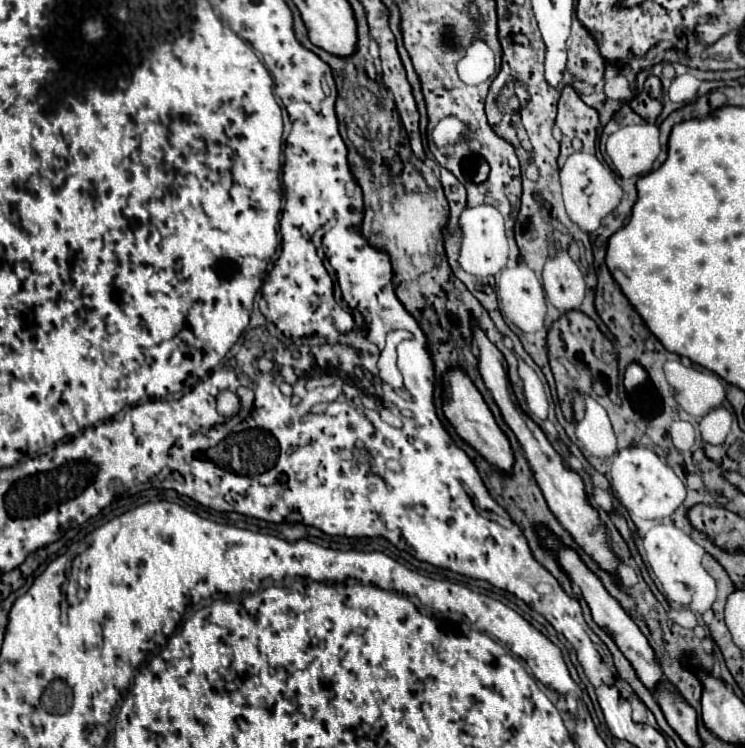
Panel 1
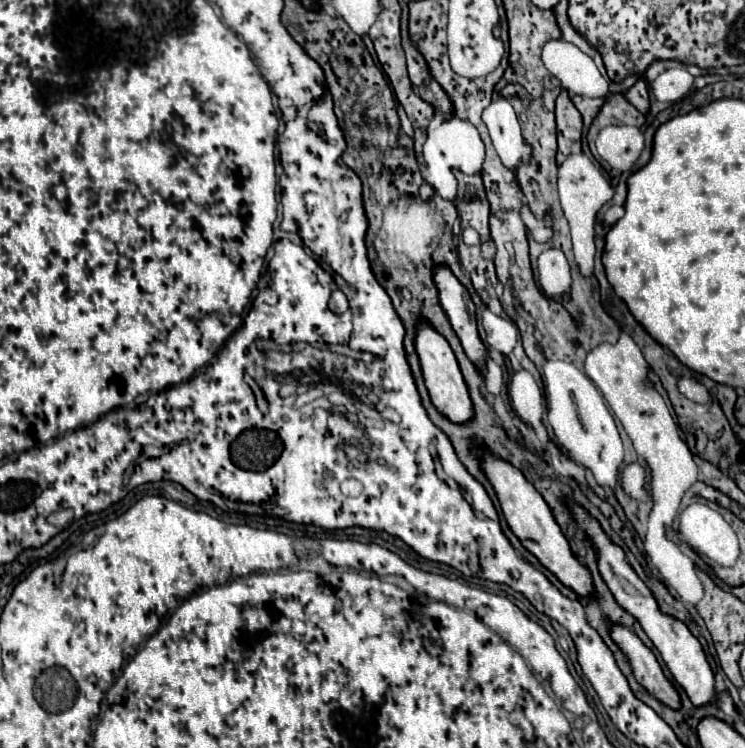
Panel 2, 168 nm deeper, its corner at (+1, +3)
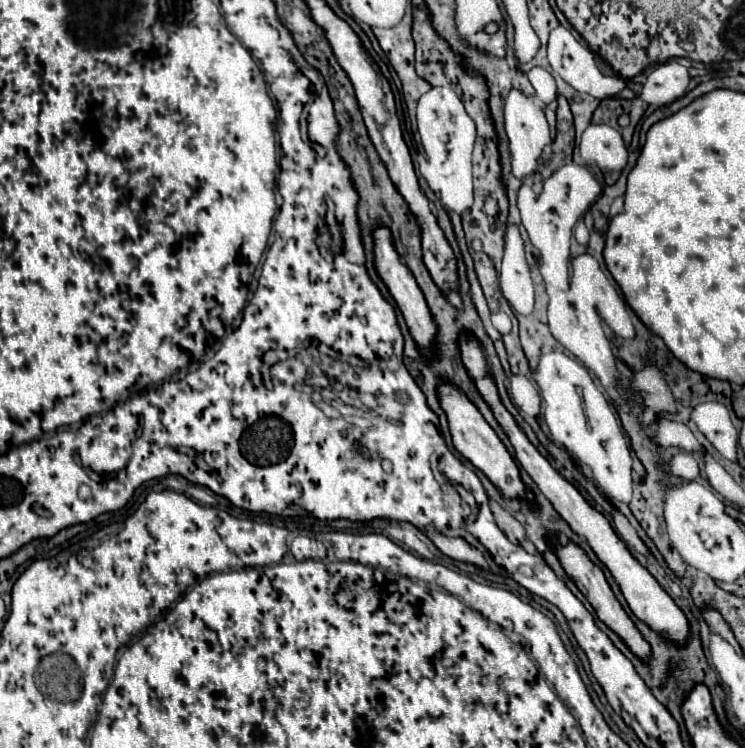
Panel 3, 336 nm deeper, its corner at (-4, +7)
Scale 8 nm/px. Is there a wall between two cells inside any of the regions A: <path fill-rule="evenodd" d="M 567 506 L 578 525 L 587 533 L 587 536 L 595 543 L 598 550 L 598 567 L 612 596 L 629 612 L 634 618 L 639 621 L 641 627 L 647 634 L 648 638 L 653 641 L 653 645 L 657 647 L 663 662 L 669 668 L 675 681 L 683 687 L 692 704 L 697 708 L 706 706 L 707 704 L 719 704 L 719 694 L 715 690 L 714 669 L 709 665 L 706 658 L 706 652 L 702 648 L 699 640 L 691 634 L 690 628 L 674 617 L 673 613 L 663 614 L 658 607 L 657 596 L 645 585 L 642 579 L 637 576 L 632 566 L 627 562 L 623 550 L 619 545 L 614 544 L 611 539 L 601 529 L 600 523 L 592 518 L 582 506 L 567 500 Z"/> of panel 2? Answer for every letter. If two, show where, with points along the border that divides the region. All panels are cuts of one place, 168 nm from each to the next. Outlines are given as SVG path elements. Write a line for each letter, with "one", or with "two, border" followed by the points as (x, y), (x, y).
A: one

